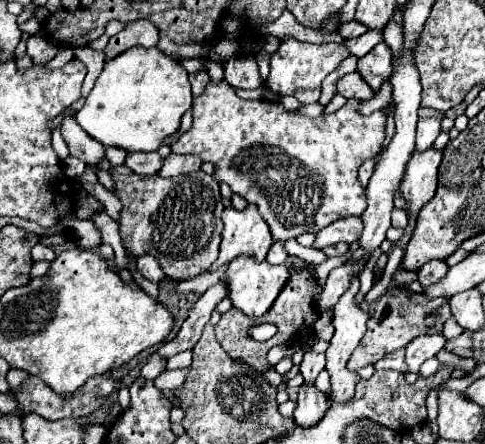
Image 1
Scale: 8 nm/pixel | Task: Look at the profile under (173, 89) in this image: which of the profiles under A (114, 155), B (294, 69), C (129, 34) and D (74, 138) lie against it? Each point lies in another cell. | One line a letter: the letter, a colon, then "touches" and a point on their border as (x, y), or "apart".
A: touches (117, 146)
B: apart
C: touches (129, 48)
D: touches (82, 127)

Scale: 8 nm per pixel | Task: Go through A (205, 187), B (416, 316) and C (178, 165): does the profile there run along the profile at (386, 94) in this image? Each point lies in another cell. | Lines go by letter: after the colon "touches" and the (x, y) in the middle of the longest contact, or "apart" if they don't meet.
A: apart
B: apart
C: apart

